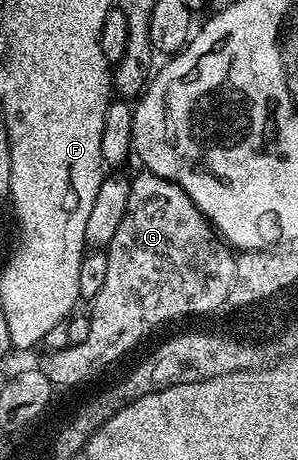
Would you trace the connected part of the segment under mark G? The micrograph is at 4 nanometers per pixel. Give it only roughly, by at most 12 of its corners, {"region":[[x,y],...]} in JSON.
{"region":[[130,180],[76,386],[148,332],[227,305],[236,256],[185,190]]}

